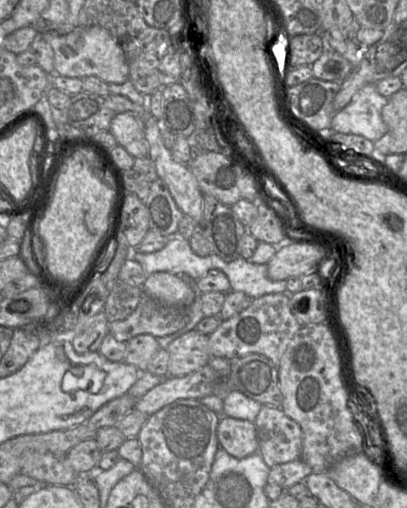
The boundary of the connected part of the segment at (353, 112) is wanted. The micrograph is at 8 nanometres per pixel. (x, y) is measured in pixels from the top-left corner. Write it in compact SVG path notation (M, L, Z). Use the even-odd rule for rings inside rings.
M367 84L358 90L350 102L334 113L329 132L360 135L375 142L386 132L382 109L388 98L382 96L376 84Z

